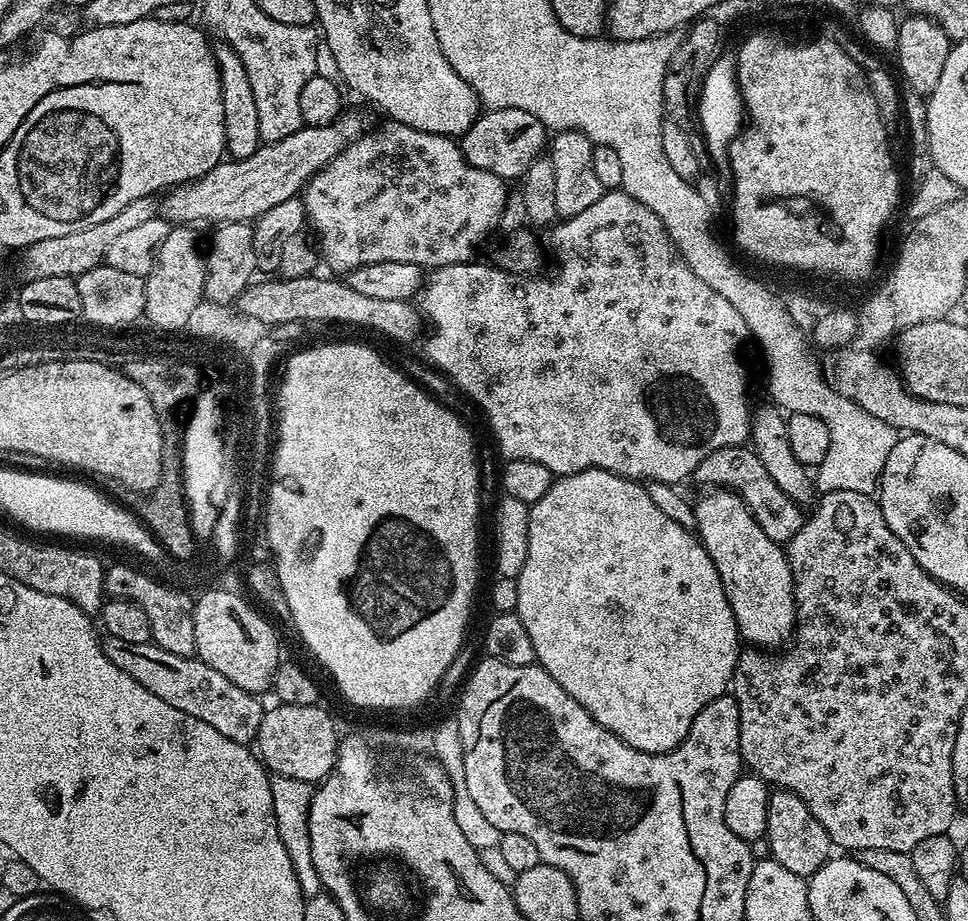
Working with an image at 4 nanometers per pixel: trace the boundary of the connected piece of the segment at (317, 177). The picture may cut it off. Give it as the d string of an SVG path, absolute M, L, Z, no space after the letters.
M384 122L381 128L365 131L352 144L346 145L337 156L328 163L318 174L314 174L304 185L302 199L304 201L304 215L310 228L316 231L315 243L318 245L319 255L333 268L333 273L347 274L358 266L366 266L374 262L410 262L425 270L450 266L451 264L466 264L473 259L476 247L493 231L499 229L499 219L505 202L509 196L506 181L490 174L490 170L478 170L478 166L470 166L470 162L464 160L460 145L451 136L439 136L422 130L414 130L405 124Z

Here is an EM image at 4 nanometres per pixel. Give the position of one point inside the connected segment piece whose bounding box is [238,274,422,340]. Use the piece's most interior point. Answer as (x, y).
(278, 301)

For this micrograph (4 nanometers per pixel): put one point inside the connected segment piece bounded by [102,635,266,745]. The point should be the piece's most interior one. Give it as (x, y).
(185, 682)

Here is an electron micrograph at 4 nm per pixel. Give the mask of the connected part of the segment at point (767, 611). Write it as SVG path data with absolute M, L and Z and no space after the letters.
M708 490L704 497L695 501L695 533L704 548L710 554L722 578L730 610L734 610L736 624L740 628L740 638L745 645L755 646L760 650L776 650L787 645L793 639L796 626L795 588L792 585L791 566L785 549L766 538L762 526L754 518L746 502L734 492L727 490Z

